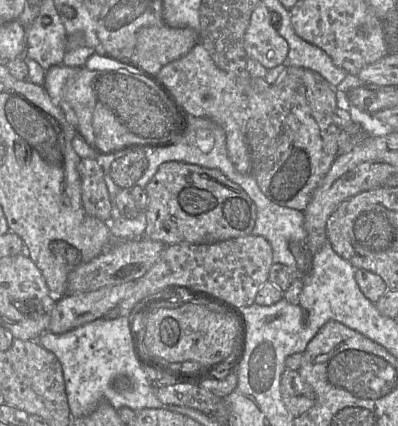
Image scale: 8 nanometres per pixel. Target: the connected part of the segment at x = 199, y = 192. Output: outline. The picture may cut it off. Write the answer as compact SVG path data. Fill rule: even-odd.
M175 161L161 164L144 188L148 196L144 210L147 226L143 237L164 243L166 246L178 243L211 244L233 238L252 235L257 208L248 194L237 184L229 180L217 169Z

